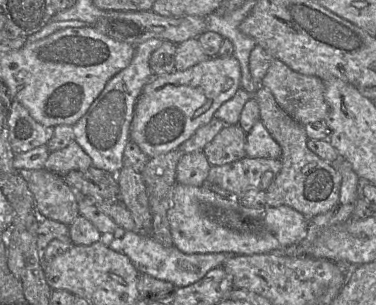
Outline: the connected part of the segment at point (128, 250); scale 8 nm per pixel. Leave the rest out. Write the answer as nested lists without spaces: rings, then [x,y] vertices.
[[[126,231],[121,238],[105,237],[108,246],[119,253],[125,254],[139,273],[169,281],[176,288],[191,285],[202,279],[208,271],[222,266],[232,254],[226,252],[186,254],[177,247],[166,247],[150,235],[143,232]]]

